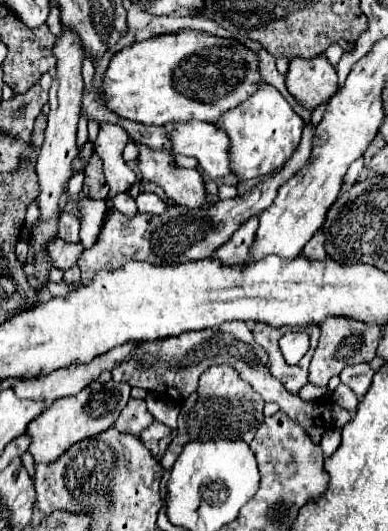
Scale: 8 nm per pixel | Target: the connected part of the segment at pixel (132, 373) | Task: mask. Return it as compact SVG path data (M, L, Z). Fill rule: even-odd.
M230 321L226 325L218 325L218 329L200 329L194 333L182 333L182 337L168 337L164 341L144 343L132 353L130 361L120 363L112 371L112 377L114 381L126 381L132 387L142 387L146 391L154 391L162 395L164 399L182 403L198 387L198 377L210 365L220 365L220 363L232 365L240 373L240 377L246 383L250 383L256 393L262 395L264 401L278 403L280 411L284 411L290 419L298 421L314 443L320 443L322 433L330 429L332 421L330 421L328 405L326 405L326 421L324 421L318 401L302 401L298 395L290 393L276 377L272 377L268 371L268 355L262 347L256 345L252 331L246 327L244 321Z

